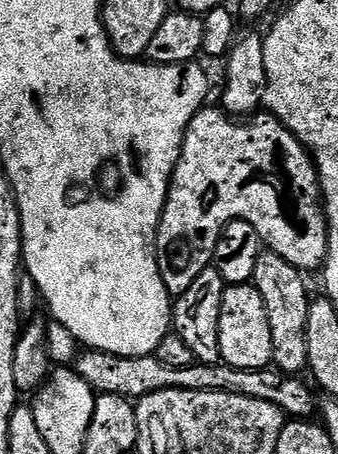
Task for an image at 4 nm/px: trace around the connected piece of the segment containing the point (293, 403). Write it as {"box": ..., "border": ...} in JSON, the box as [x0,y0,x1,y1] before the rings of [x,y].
{"box":[77,350,321,421],"border":[[[84,350],[77,359],[77,370],[99,395],[116,395],[128,401],[138,401],[149,393],[157,393],[161,389],[193,389],[194,391],[216,391],[217,393],[237,393],[237,397],[253,397],[257,401],[269,401],[269,405],[277,405],[284,415],[295,421],[307,421],[316,414],[321,399],[313,390],[310,382],[302,383],[302,378],[287,375],[278,369],[266,371],[250,371],[249,369],[233,369],[228,363],[196,362],[193,367],[173,369],[173,365],[165,365],[158,354],[141,357],[121,357],[104,351]]]}

